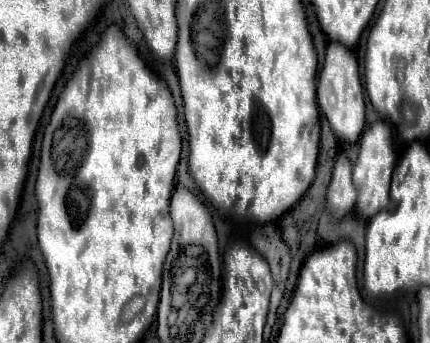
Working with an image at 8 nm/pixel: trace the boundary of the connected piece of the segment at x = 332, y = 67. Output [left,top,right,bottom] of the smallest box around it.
[317,42,365,146]

